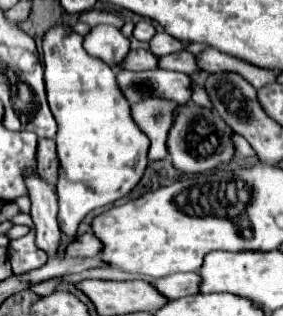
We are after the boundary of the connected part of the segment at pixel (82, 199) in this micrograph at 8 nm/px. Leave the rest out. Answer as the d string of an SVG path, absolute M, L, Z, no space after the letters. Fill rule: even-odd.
M54 27L44 35L44 81L46 81L46 93L48 103L52 109L52 115L58 123L56 133L56 153L58 153L58 223L60 229L74 237L76 227L80 221L98 207L110 205L122 197L126 197L142 179L146 167L148 167L148 147L150 141L146 133L136 125L136 121L130 115L130 103L122 97L110 65L104 61L90 57L82 47L82 35L72 33L68 27Z

